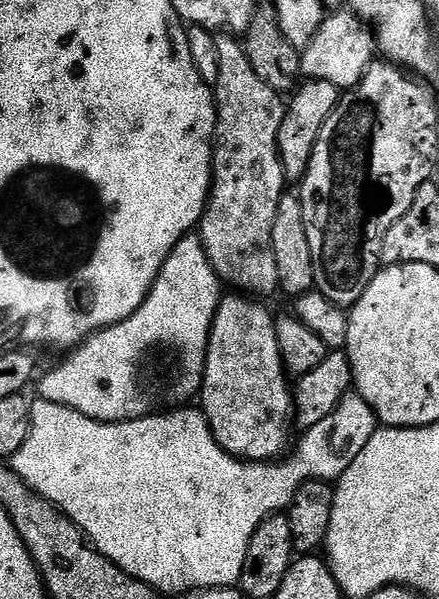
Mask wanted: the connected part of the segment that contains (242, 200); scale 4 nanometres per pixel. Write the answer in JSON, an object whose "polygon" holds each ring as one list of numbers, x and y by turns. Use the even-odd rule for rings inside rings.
{"polygon":[[229,32,219,33,216,37,216,57,220,59,220,74,216,76,216,84,212,87,214,96,214,111,218,114,216,120,216,128,214,129,214,164,210,176,210,198,206,202,206,211,202,214,202,221,197,227,196,233,202,239,204,244,204,252,208,256,208,260,212,264,214,271,218,273,219,279,227,287,235,286,235,291,241,292,246,296,253,296,258,300,267,300,275,293,279,293,278,273,276,272,276,256,272,252,272,224,276,220,276,212,280,208,280,200,284,191,288,186,288,179,282,161,278,155,278,137,280,136,280,124,286,115,286,106,281,102,279,91,268,88,260,76,256,76,256,72,252,68,252,64,246,55,246,47,235,35]]}

